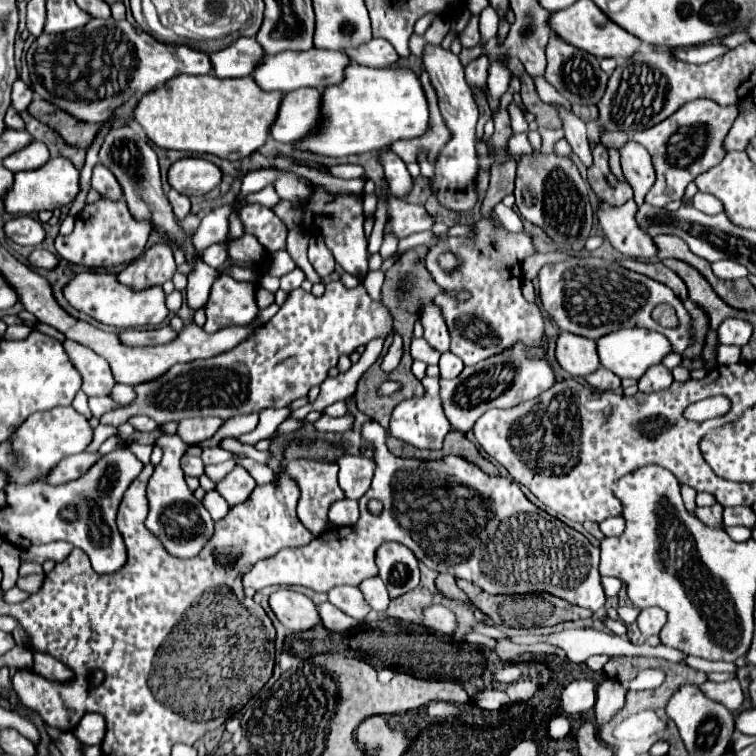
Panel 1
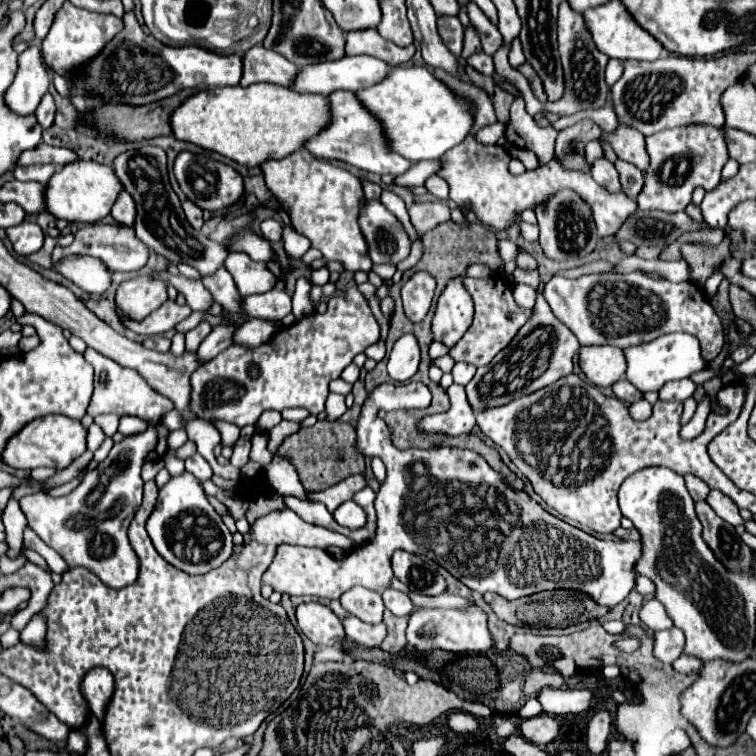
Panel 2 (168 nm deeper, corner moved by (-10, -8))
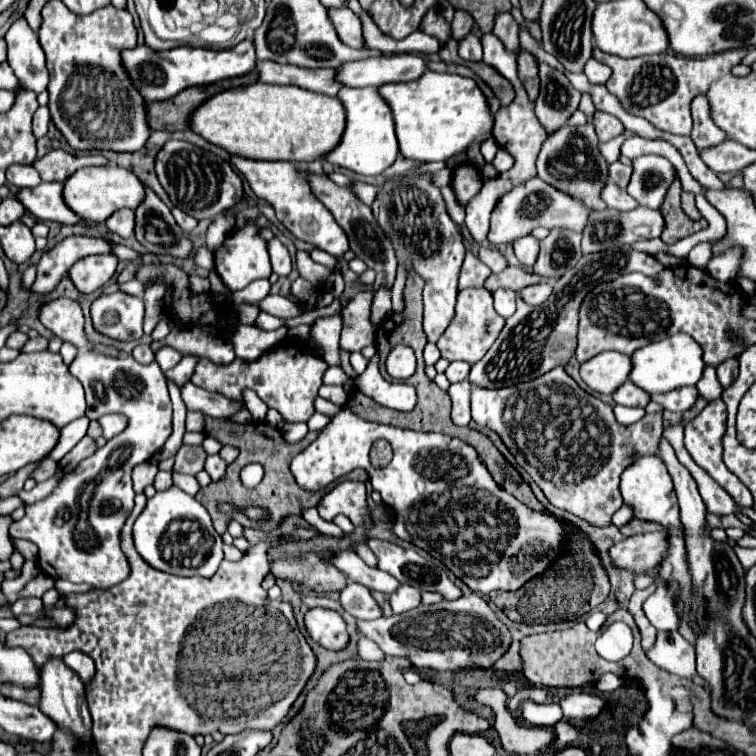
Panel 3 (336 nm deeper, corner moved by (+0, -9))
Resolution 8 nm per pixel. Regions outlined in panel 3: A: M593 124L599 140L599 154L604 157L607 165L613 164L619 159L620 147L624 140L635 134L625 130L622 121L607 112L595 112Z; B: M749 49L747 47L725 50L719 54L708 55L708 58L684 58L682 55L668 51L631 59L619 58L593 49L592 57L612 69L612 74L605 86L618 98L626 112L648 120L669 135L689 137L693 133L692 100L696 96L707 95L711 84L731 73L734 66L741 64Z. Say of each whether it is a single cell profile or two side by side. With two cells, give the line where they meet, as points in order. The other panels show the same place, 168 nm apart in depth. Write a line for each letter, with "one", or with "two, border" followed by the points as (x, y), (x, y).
A: two, border (625, 130), (620, 136), (599, 143)
B: one

